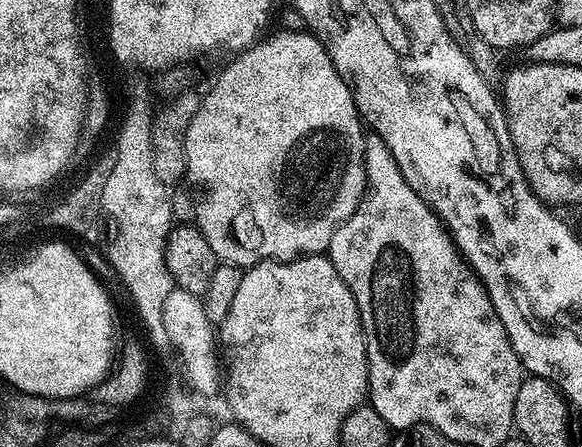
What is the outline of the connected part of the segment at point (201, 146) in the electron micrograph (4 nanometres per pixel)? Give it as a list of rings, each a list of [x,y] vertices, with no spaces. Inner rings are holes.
[[[306,30],[283,31],[280,35],[268,34],[238,52],[235,59],[219,75],[219,80],[211,87],[211,92],[202,96],[197,113],[185,137],[185,161],[187,162],[186,186],[195,190],[195,219],[193,226],[209,241],[216,260],[232,263],[244,269],[260,261],[286,261],[305,255],[318,255],[326,252],[331,245],[333,233],[359,207],[363,192],[367,189],[367,174],[363,160],[365,124],[359,118],[359,110],[353,101],[349,85],[337,73],[329,53],[314,35]]]

